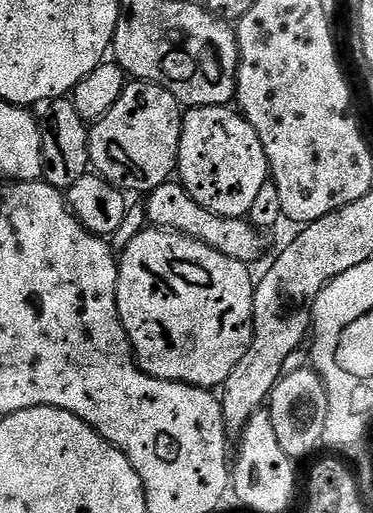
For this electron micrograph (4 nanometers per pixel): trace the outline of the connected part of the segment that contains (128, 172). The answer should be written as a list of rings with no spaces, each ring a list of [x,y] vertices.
[[[130,80],[115,107],[90,128],[90,166],[116,189],[148,195],[174,176],[182,120],[183,106],[171,91],[150,81]]]

